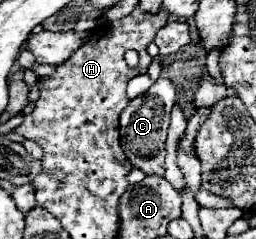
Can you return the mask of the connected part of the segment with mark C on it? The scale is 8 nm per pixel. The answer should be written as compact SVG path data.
M159 78L145 94L129 100L127 108L119 116L121 148L129 158L129 162L135 168L141 168L145 174L159 174L159 176L165 174L165 138L173 106L175 106L175 88L171 80Z

